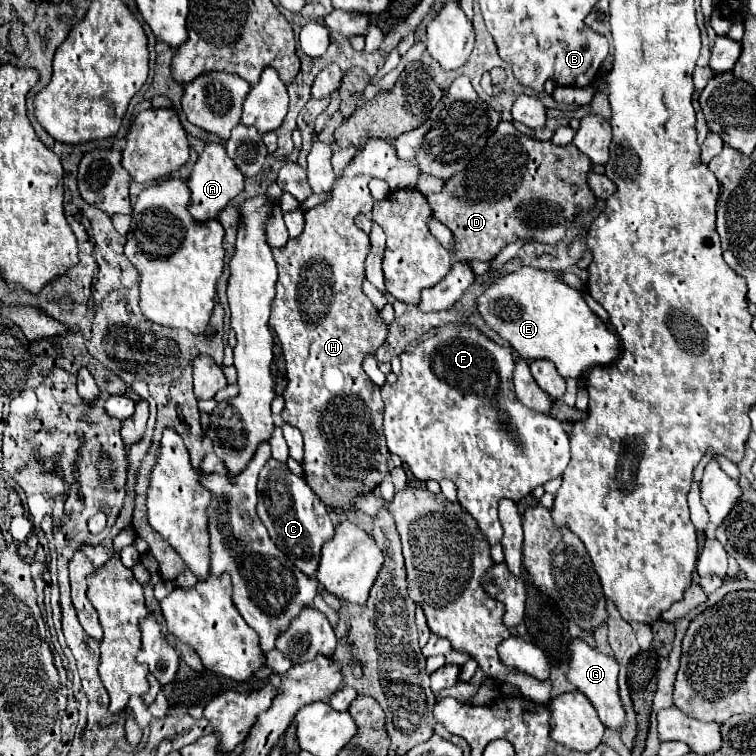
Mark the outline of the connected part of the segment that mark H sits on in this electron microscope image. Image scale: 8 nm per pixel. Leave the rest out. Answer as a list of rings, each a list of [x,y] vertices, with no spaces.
[[[370,140],[366,142],[366,146],[362,150],[356,152],[356,156],[350,160],[350,164],[344,168],[342,172],[342,178],[338,182],[334,182],[334,188],[332,188],[332,198],[322,204],[322,206],[316,206],[312,210],[308,210],[304,214],[306,218],[306,226],[304,226],[304,232],[298,236],[298,238],[292,238],[286,242],[286,246],[282,248],[272,248],[272,254],[274,254],[274,260],[278,264],[278,282],[276,282],[276,298],[272,302],[272,316],[270,316],[270,326],[272,330],[278,334],[280,338],[280,344],[282,344],[282,354],[284,354],[284,360],[286,360],[286,390],[284,390],[284,410],[282,410],[282,418],[296,426],[302,436],[304,436],[304,460],[302,460],[302,470],[304,470],[304,480],[306,484],[314,490],[314,494],[320,496],[320,500],[326,504],[328,510],[352,510],[354,508],[354,496],[360,496],[360,494],[370,494],[382,480],[384,476],[388,474],[388,446],[386,446],[386,438],[384,438],[384,432],[382,432],[382,412],[384,412],[384,406],[382,406],[382,398],[380,398],[380,388],[366,376],[366,372],[362,370],[362,360],[366,354],[374,354],[384,342],[386,342],[386,336],[388,336],[388,324],[382,322],[382,318],[378,316],[378,310],[372,306],[372,302],[368,300],[368,296],[362,292],[362,282],[366,280],[366,256],[370,252],[370,238],[368,234],[364,234],[356,224],[354,224],[354,218],[358,214],[370,214],[370,204],[372,204],[372,196],[370,196],[370,190],[368,190],[368,182],[372,178],[380,178],[380,180],[386,180],[390,184],[390,190],[398,190],[398,188],[414,188],[416,186],[416,180],[418,180],[418,164],[416,162],[406,162],[406,160],[400,160],[396,156],[396,150],[390,142],[386,140]]]

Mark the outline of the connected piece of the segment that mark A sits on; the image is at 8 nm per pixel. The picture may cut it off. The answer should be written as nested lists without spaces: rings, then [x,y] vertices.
[[[206,144],[204,152],[200,154],[188,178],[188,186],[192,190],[192,198],[188,206],[190,214],[196,220],[210,220],[210,218],[218,218],[218,214],[244,190],[244,176],[234,166],[232,158],[226,154],[226,148],[222,144]]]

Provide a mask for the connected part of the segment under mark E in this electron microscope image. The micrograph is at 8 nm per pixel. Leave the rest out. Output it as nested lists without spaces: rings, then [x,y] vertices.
[[[522,266],[522,268],[518,268],[518,270],[510,272],[510,274],[498,276],[498,278],[484,290],[484,294],[480,294],[480,296],[476,298],[476,310],[478,310],[480,318],[482,318],[498,336],[502,336],[504,340],[510,342],[510,346],[518,352],[520,358],[524,358],[524,360],[550,360],[550,362],[556,364],[558,372],[560,372],[564,378],[580,378],[586,370],[590,370],[590,368],[594,368],[594,366],[602,366],[602,364],[614,362],[614,360],[618,358],[618,352],[620,352],[618,338],[616,338],[616,336],[606,328],[606,324],[586,306],[586,302],[584,302],[584,298],[582,298],[582,292],[580,292],[580,290],[572,290],[570,286],[566,286],[566,284],[564,284],[562,280],[558,280],[558,276],[556,276],[554,272],[550,272],[550,270],[536,270],[536,268],[530,268],[530,266]]]

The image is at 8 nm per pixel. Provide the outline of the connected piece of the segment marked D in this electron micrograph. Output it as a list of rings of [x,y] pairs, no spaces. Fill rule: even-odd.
[[[502,120],[474,162],[452,176],[442,192],[430,194],[428,204],[434,216],[450,228],[456,260],[490,260],[518,238],[560,242],[572,218],[594,206],[594,194],[586,184],[590,166],[574,144],[554,146],[534,140]]]

